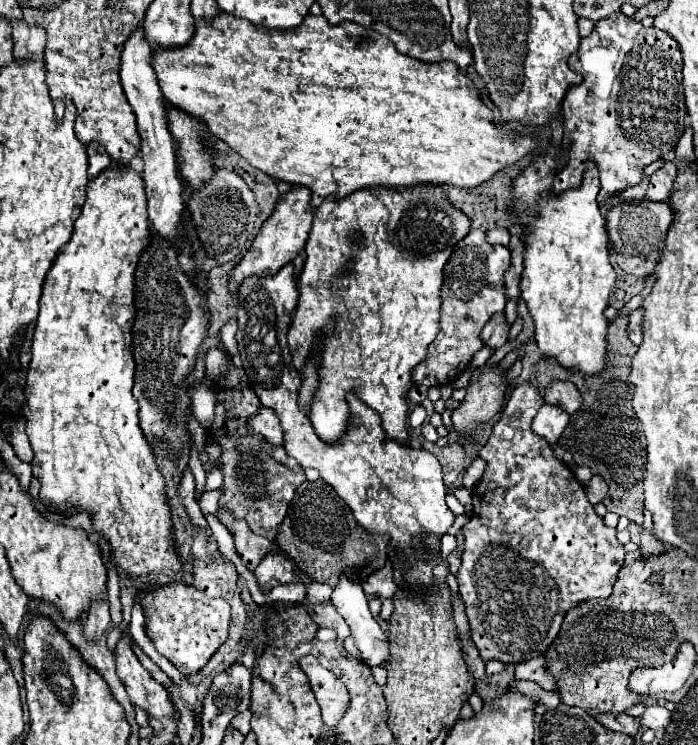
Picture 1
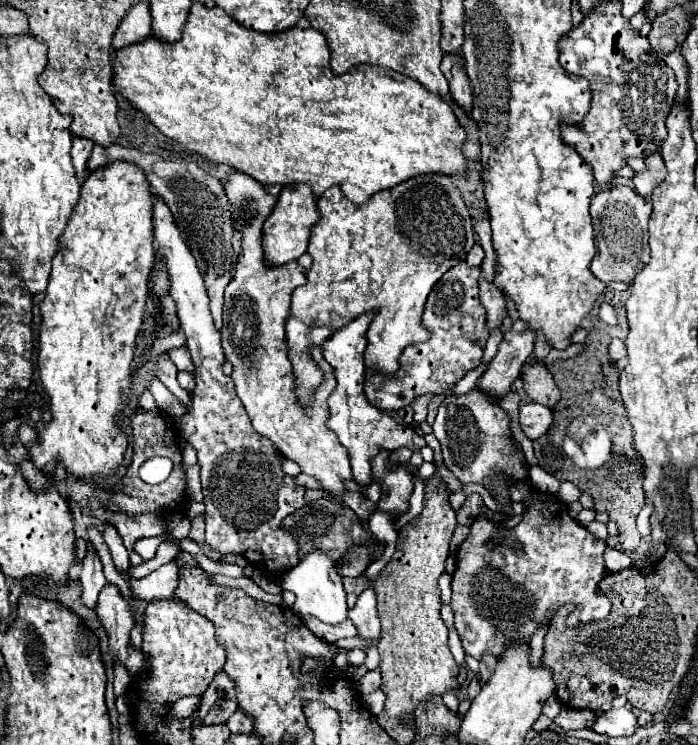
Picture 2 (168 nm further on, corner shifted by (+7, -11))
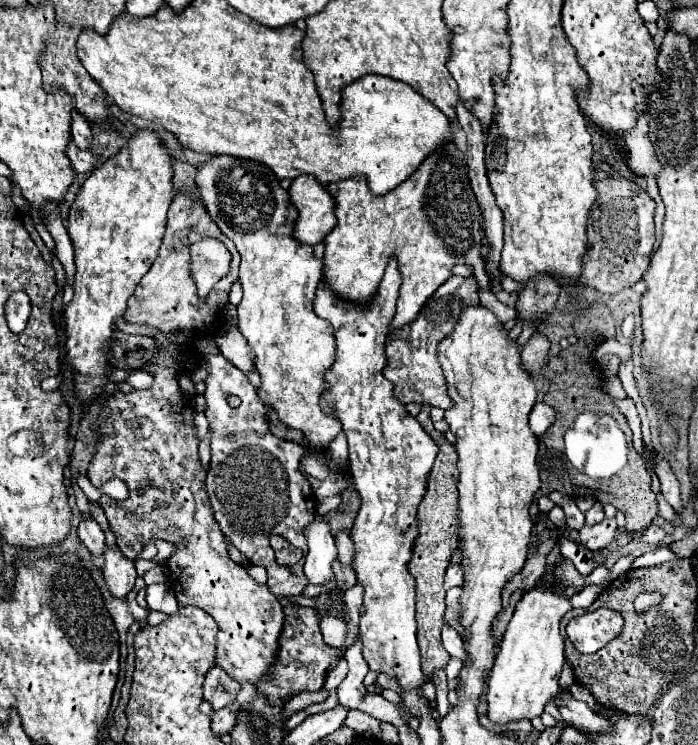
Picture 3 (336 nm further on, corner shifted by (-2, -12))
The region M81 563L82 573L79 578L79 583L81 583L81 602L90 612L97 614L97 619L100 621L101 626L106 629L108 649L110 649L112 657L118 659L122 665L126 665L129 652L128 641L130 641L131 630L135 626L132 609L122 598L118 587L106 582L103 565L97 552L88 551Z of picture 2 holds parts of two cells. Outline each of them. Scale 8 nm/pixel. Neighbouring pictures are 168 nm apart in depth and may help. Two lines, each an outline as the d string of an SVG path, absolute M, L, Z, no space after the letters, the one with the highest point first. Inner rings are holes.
M91 550L81 560L81 563L82 573L79 578L81 602L90 612L93 612L98 606L100 591L103 591L107 584L103 565L97 552Z
M107 583L103 591L100 591L98 606L93 611L101 626L106 629L108 649L112 657L118 659L122 665L126 665L128 641L135 626L134 614L130 608L118 587Z

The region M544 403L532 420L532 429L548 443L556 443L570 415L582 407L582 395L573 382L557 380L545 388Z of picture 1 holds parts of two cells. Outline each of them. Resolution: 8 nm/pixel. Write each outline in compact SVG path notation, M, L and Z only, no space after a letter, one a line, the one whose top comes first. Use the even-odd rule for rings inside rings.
M557 380L551 382L545 388L544 403L552 404L552 406L559 406L564 412L574 414L582 407L582 395L577 390L577 386L573 382L567 380Z
M543 403L532 420L532 429L548 443L556 443L569 423L570 414L559 406Z

